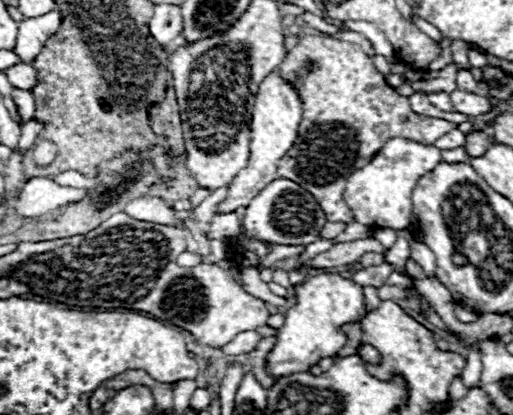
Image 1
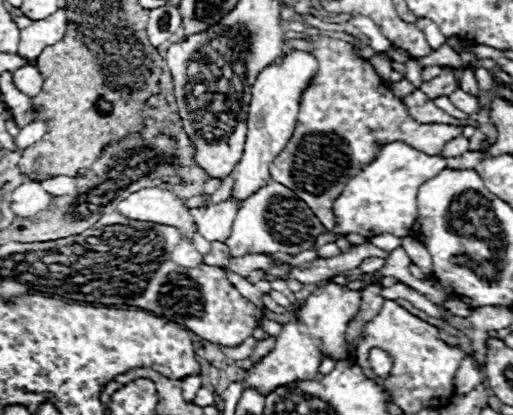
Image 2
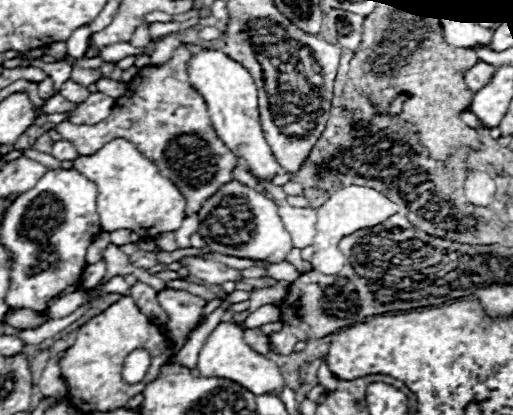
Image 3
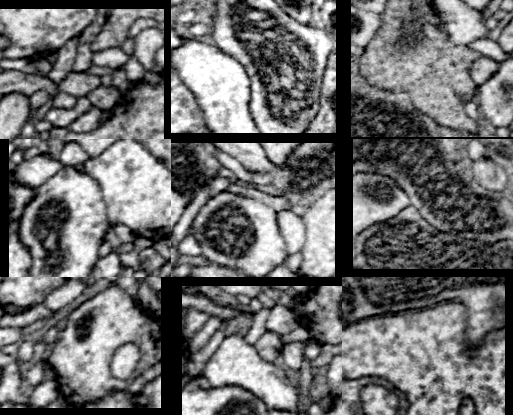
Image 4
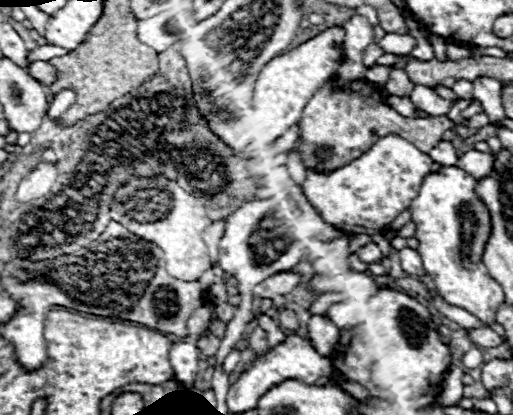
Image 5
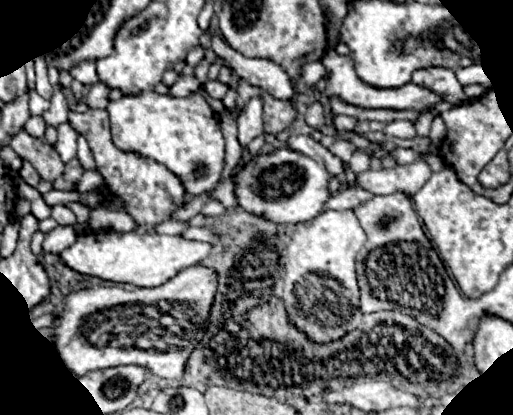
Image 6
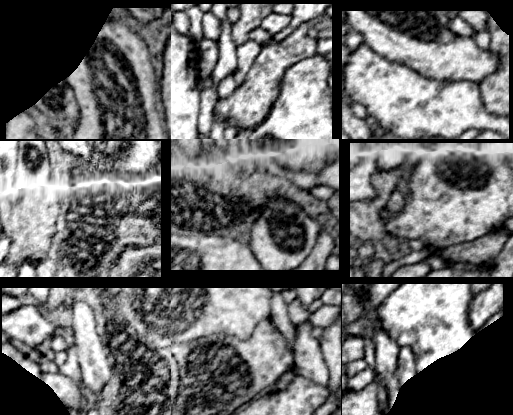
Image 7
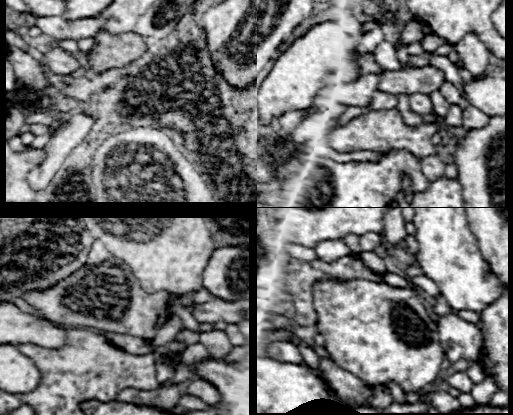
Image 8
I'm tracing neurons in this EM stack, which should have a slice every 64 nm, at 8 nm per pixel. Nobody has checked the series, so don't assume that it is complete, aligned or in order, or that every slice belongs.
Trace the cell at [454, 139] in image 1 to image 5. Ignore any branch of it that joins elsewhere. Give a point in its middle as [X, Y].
[444, 153]

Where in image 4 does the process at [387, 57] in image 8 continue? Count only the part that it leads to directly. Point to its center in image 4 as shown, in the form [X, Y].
[133, 69]

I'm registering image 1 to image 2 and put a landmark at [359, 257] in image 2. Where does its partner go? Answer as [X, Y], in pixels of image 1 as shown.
[358, 250]

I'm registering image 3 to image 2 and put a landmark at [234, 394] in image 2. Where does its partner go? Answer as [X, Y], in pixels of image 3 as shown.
[284, 392]

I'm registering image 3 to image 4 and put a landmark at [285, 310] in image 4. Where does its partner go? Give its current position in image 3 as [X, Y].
[275, 302]

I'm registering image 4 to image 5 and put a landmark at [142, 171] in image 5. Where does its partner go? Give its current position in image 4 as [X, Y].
[382, 158]

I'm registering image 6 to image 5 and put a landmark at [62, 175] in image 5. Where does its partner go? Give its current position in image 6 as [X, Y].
[358, 380]

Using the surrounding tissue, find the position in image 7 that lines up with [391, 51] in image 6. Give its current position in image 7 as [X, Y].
[425, 317]

